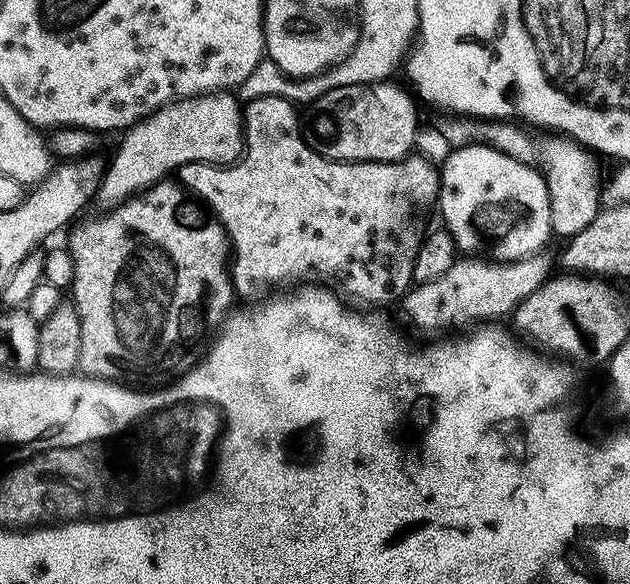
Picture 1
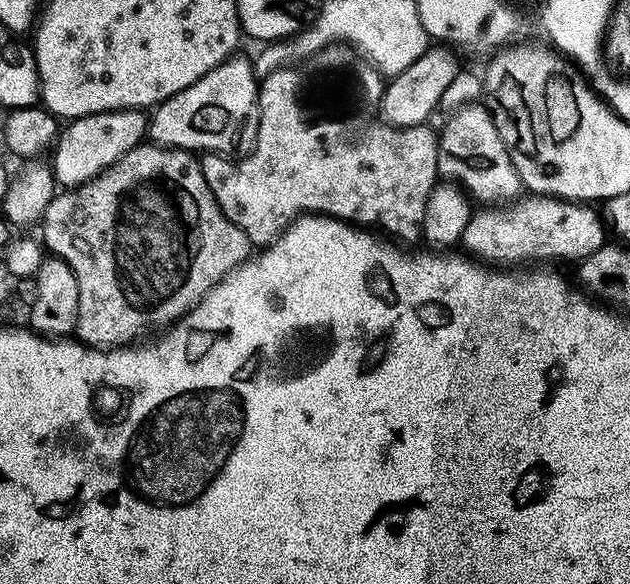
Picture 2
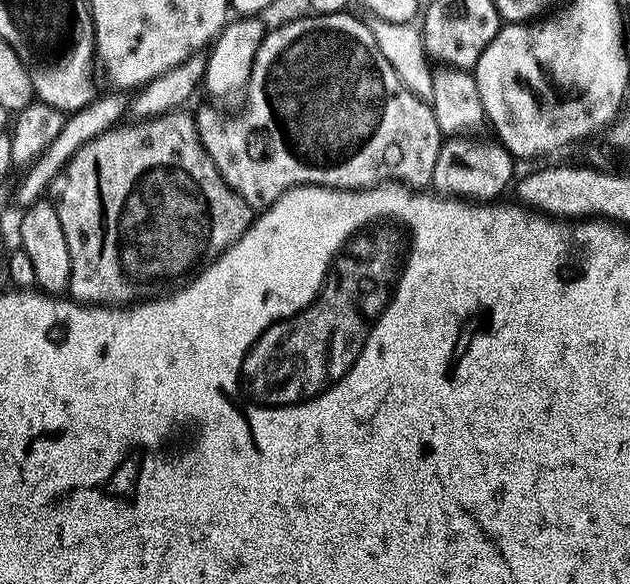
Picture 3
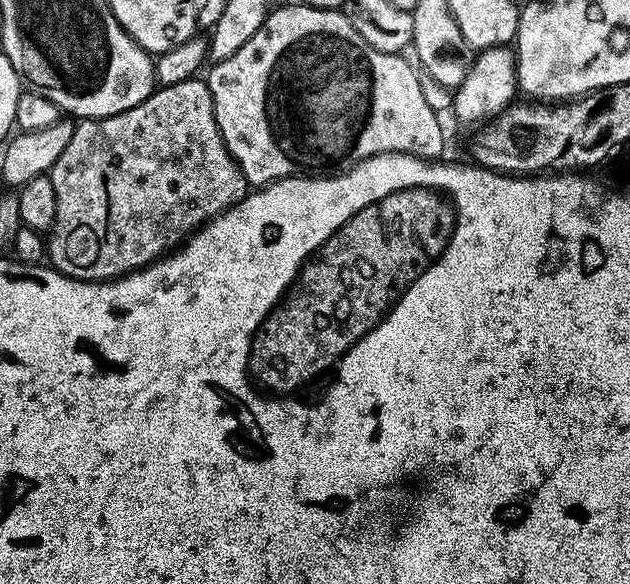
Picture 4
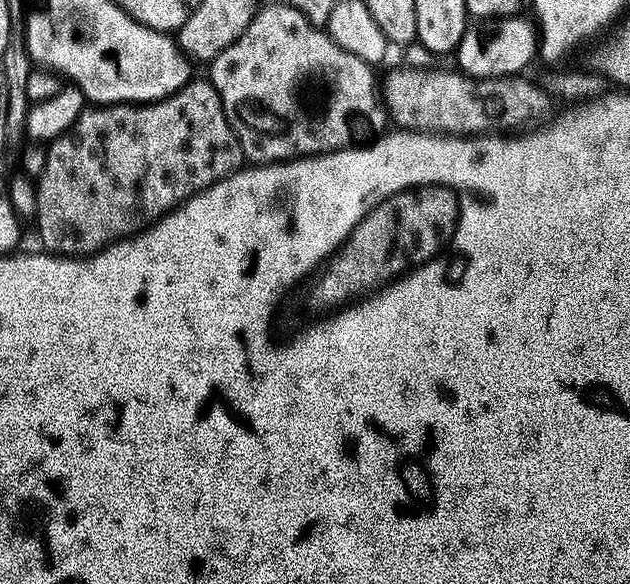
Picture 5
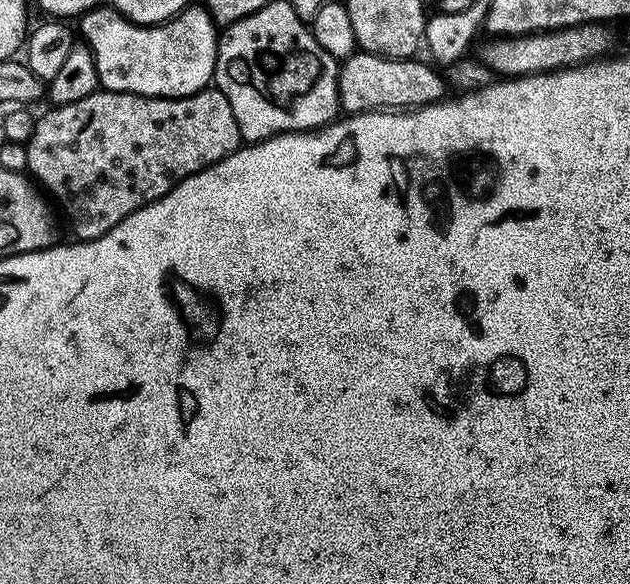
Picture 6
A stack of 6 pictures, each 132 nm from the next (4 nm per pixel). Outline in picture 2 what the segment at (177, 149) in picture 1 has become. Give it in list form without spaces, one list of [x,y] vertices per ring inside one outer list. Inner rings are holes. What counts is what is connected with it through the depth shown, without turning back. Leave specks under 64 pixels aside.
[[[233,54],[194,86],[178,90],[156,105],[148,122],[147,139],[164,148],[184,148],[193,154],[223,154],[229,158],[251,152],[260,121],[260,89],[253,61]]]

